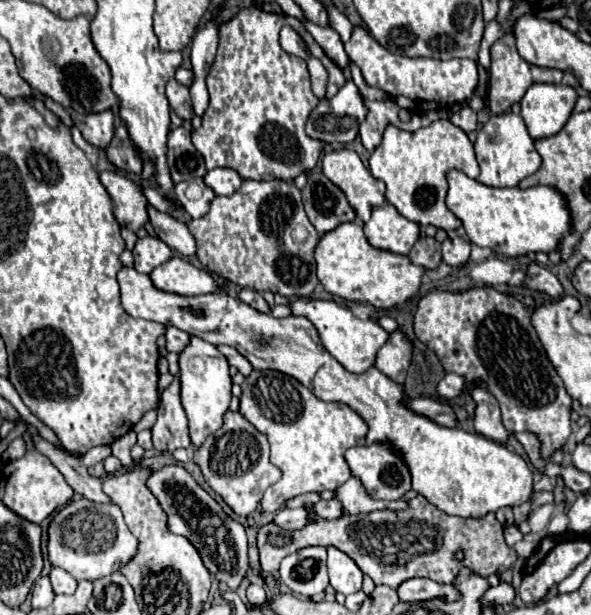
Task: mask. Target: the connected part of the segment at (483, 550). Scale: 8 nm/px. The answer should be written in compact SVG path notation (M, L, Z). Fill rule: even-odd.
M422 495L414 497L408 501L408 509L402 511L372 511L372 513L360 513L360 515L342 515L336 521L322 519L314 513L310 505L310 523L298 531L282 531L278 527L272 527L272 523L264 525L258 533L258 551L260 551L260 565L268 573L276 573L280 561L296 553L302 547L310 545L322 545L322 547L336 547L344 551L348 557L356 561L356 565L372 577L376 585L388 585L392 589L398 589L400 583L406 579L414 577L432 577L432 581L438 583L452 583L462 567L468 567L480 577L490 577L490 575L502 575L506 569L510 569L516 561L516 551L506 545L504 541L504 529L496 521L496 515L486 515L484 519L460 519L452 515L444 515L438 507L432 507ZM462 551L464 559L456 559L456 553Z

